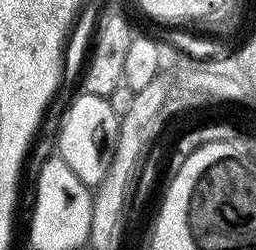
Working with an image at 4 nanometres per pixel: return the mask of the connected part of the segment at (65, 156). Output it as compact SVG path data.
M79 93L79 96L68 105L67 112L64 113L63 120L59 123L58 158L63 159L65 165L69 165L69 169L73 169L73 173L77 173L77 177L81 177L83 184L89 188L98 187L100 181L107 176L111 158L115 155L115 146L119 136L119 120L120 117L113 111L113 105L108 96Z

